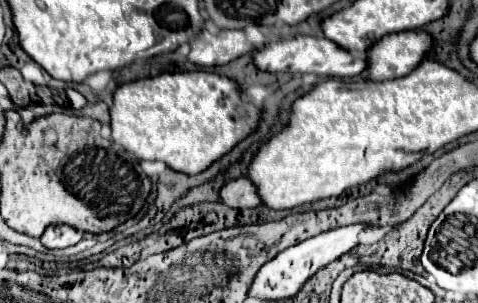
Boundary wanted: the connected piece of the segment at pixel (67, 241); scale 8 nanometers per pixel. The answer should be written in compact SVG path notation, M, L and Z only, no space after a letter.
M65 224L49 226L41 236L41 242L45 244L45 248L67 248L77 244L79 240L81 240L81 232Z

